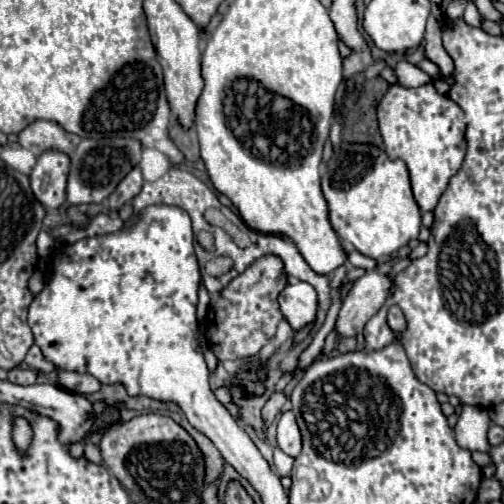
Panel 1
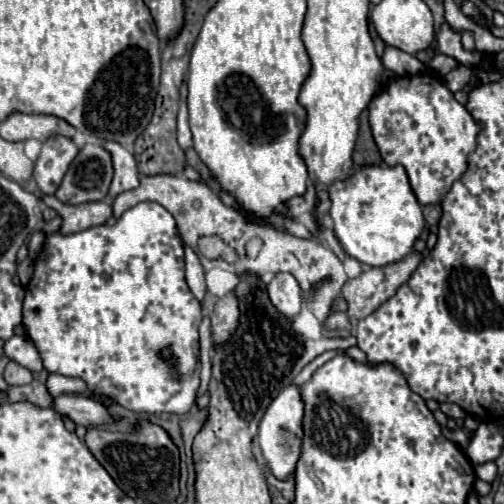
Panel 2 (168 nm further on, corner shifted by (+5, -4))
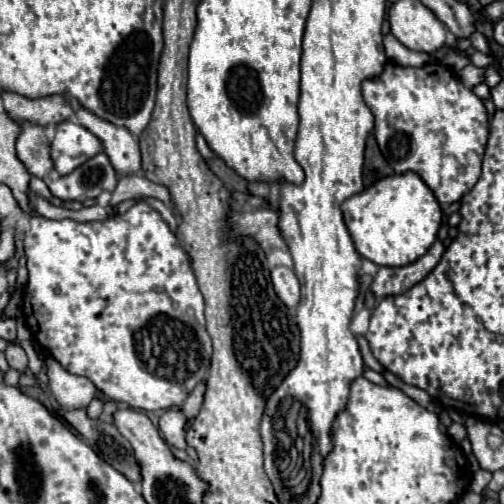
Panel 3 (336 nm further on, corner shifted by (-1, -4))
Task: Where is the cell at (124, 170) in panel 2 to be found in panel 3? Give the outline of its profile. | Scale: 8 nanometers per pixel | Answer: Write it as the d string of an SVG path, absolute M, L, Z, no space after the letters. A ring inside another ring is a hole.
M78 105L76 109L76 117L80 125L90 129L96 137L102 137L104 153L112 161L118 175L128 175L140 169L138 137L134 137L126 127L118 127L106 119L100 119L82 105Z

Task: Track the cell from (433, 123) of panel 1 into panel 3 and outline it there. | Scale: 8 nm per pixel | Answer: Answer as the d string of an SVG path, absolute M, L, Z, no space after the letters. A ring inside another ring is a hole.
M388 61L378 77L362 81L362 95L376 117L374 137L378 141L378 147L396 173L398 169L412 169L434 191L436 199L442 205L460 201L476 185L486 141L490 135L488 111L482 99L478 99L472 89L464 87L464 83L452 75L452 69L436 61L426 63L424 67L404 67Z

